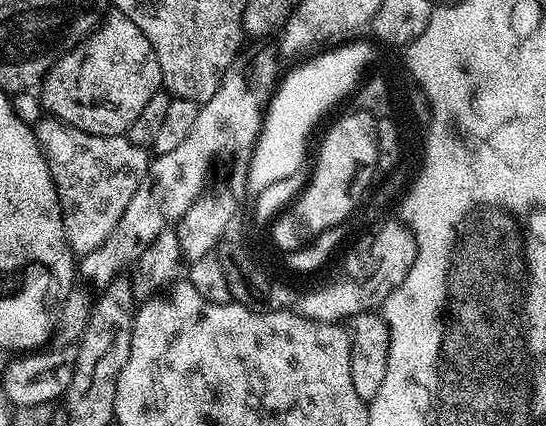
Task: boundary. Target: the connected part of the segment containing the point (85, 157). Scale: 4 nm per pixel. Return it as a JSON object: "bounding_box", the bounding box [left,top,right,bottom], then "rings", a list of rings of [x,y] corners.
{"bounding_box":[34,116,149,256],"rings":[[[45,116],[34,127],[35,138],[42,148],[49,164],[49,172],[53,176],[53,184],[57,188],[59,207],[63,213],[63,231],[67,237],[67,247],[72,255],[82,256],[93,252],[117,228],[117,220],[121,220],[121,212],[133,200],[133,192],[137,192],[137,184],[147,171],[149,154],[144,147],[133,144],[125,136],[97,136],[75,126],[68,126],[57,118]]]}

